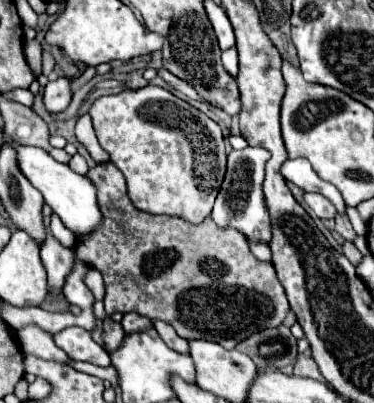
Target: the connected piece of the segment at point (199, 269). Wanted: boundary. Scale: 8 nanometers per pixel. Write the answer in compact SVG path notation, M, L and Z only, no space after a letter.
M112 161L102 163L102 189L98 189L98 205L104 213L104 223L92 235L80 237L76 243L76 257L100 269L106 283L106 315L116 311L136 311L152 321L160 319L170 323L184 339L206 339L220 343L226 349L234 349L258 329L282 325L286 313L290 311L284 287L278 281L274 267L258 261L248 249L246 237L236 233L236 229L218 229L210 217L206 217L200 225L192 225L180 217L138 211L126 193L126 183L120 169Z

